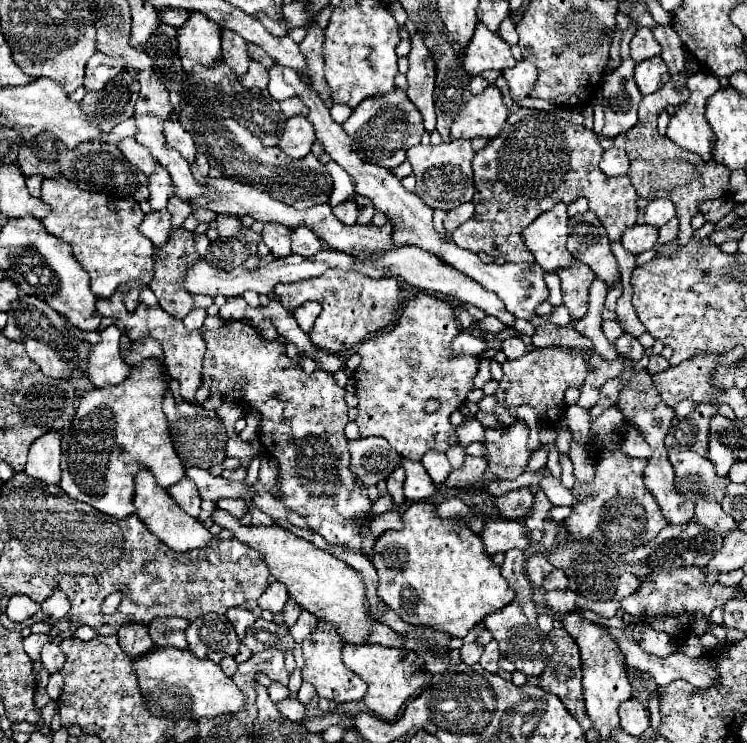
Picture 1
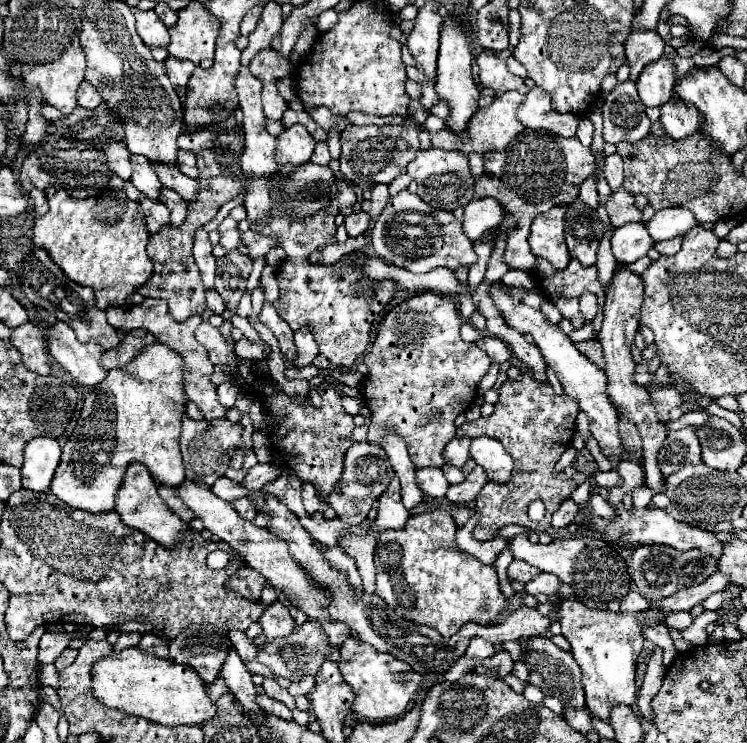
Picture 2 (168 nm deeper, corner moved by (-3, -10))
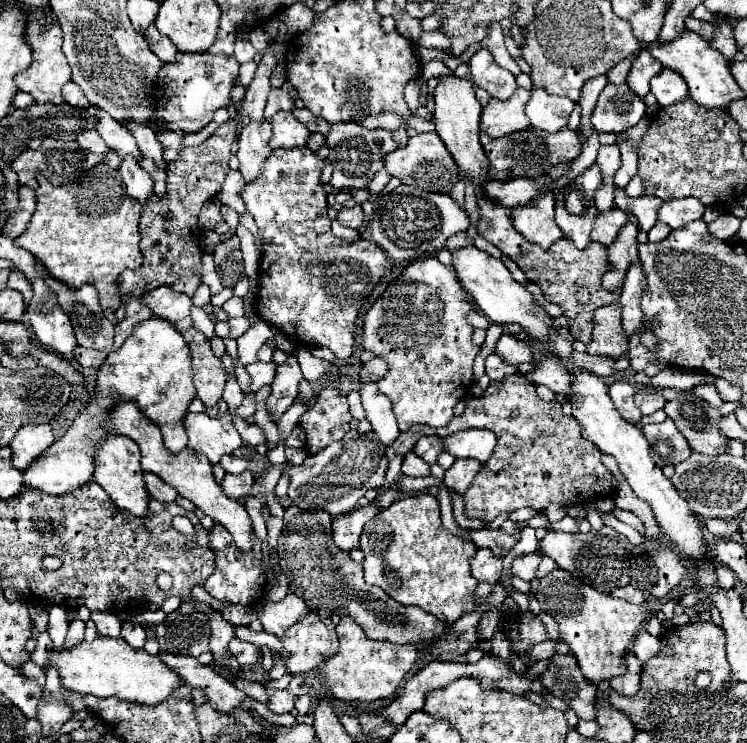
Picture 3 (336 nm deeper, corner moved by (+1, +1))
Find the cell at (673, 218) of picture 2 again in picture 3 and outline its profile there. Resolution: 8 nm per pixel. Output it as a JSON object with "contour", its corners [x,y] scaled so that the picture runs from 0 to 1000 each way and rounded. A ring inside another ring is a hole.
{"contour":[[[901,266],[888,272],[888,277],[880,285],[880,296],[890,299],[898,307],[912,307],[928,296],[936,296],[944,285],[944,277],[930,266]]]}

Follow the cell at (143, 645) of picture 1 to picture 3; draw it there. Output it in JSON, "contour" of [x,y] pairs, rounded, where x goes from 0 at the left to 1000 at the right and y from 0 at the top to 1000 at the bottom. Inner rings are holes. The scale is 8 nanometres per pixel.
{"contour":[[[127,824],[127,826],[122,826],[122,834],[130,840],[130,851],[135,856],[154,859],[162,851],[162,834],[154,826],[143,826],[143,824],[133,824],[130,826]]]}

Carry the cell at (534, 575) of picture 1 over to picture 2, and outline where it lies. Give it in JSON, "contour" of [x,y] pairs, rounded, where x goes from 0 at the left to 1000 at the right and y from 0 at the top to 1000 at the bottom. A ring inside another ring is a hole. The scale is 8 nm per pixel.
{"contour":[[[687,752],[684,760],[679,763],[679,774],[681,774],[684,782],[705,785],[705,782],[714,779],[719,771],[722,771],[719,763],[711,763],[708,758],[700,758],[700,755],[692,755],[692,752]]]}

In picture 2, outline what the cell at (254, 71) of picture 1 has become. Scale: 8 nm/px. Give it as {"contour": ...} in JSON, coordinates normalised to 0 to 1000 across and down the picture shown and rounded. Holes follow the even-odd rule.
{"contour":[[[355,112],[352,114],[352,144],[355,144],[355,155],[360,160],[368,160],[368,163],[379,160],[379,152],[384,149],[384,139],[371,125],[368,112]]]}

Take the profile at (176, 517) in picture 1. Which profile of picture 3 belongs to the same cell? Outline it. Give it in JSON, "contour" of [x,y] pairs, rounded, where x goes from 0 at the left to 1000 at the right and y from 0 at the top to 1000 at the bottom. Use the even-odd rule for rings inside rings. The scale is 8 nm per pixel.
{"contour":[[[151,584],[130,600],[130,608],[127,608],[127,649],[146,665],[146,670],[151,673],[151,678],[159,686],[170,686],[178,694],[191,697],[199,689],[202,668],[194,657],[191,630],[189,630],[186,619],[189,619],[186,600],[175,590]]]}

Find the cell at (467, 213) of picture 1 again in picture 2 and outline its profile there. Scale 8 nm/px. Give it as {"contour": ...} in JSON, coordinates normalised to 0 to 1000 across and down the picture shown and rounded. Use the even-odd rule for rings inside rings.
{"contour":[[[633,265],[631,273],[622,279],[620,311],[625,314],[625,319],[631,324],[636,324],[636,322],[641,322],[641,316],[647,316],[647,311],[668,306],[668,300],[673,297],[673,289],[676,289],[676,284],[663,268]]]}

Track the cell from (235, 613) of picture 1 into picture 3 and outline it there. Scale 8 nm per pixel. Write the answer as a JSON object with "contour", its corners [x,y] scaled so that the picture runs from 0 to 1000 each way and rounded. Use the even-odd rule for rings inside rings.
{"contour":[[[312,859],[309,867],[307,867],[307,872],[309,872],[309,880],[320,888],[323,896],[328,896],[328,894],[336,896],[336,894],[341,894],[344,880],[347,880],[344,869],[339,869],[339,867],[333,867],[333,864],[325,864],[325,861],[320,861],[320,859]]]}

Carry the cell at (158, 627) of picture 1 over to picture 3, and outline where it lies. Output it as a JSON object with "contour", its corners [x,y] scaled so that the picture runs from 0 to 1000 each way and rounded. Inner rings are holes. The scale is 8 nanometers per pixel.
{"contour":[[[165,837],[162,843],[162,859],[167,859],[178,872],[191,872],[194,867],[194,845],[186,840],[175,840],[175,837]]]}

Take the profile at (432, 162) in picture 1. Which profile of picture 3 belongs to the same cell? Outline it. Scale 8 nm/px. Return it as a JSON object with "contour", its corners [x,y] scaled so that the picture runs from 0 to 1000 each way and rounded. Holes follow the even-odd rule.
{"contour":[[[585,178],[574,180],[558,180],[548,186],[542,199],[531,199],[523,207],[515,210],[515,229],[534,240],[539,248],[572,256],[572,258],[590,258],[601,261],[604,253],[614,245],[614,226],[609,215],[601,210],[601,202],[596,199],[593,188],[585,183]]]}

